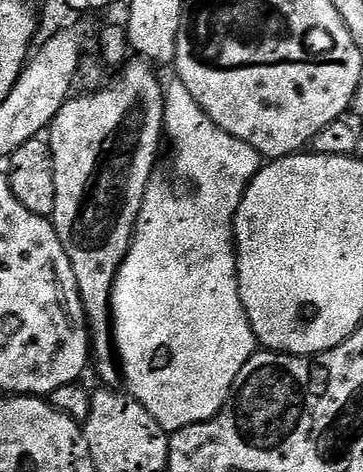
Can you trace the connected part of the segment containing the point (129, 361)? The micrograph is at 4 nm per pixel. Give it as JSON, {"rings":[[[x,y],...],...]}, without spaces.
{"rings":[[[166,81],[165,88],[165,128],[164,137],[173,145],[173,170],[177,173],[177,179],[172,182],[169,178],[154,176],[149,179],[149,186],[145,190],[145,203],[137,217],[137,227],[133,229],[133,242],[129,245],[127,256],[119,268],[119,272],[113,277],[113,295],[109,301],[111,311],[111,337],[115,347],[116,357],[119,359],[119,369],[123,379],[123,386],[131,397],[155,420],[165,431],[172,432],[182,430],[191,424],[199,424],[211,420],[223,408],[223,404],[229,399],[231,388],[235,384],[235,376],[239,376],[239,368],[247,364],[252,354],[258,353],[259,343],[253,335],[251,324],[245,315],[245,309],[239,296],[239,284],[237,283],[237,251],[233,241],[233,221],[237,215],[239,204],[245,195],[245,189],[251,184],[251,180],[259,173],[263,165],[263,159],[255,148],[251,148],[249,142],[239,140],[235,135],[225,131],[224,126],[217,126],[215,120],[211,120],[209,112],[201,107],[200,102],[195,100],[191,92],[187,92],[184,81]]]}

